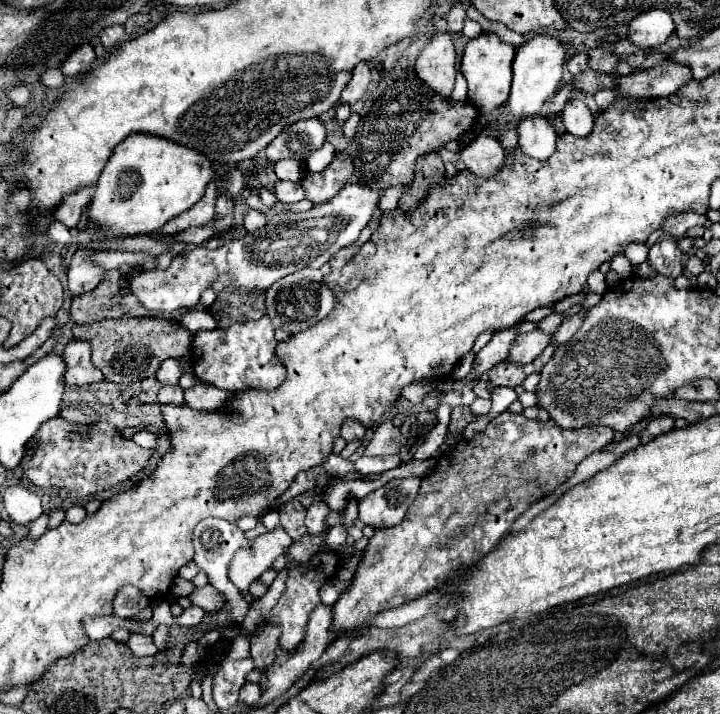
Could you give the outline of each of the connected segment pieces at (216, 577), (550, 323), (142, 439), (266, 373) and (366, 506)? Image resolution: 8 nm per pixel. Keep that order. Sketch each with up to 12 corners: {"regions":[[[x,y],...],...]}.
{"regions":[[[226,520],[194,528],[194,562],[242,622],[250,604],[228,580],[228,566],[250,540]],[[554,312],[538,322],[546,334],[554,334],[564,320],[564,312]],[[148,431],[134,434],[132,440],[142,448],[153,449],[157,436]],[[268,316],[202,330],[198,380],[228,392],[284,380]],[[420,478],[390,480],[358,500],[372,528],[402,522]]]}

